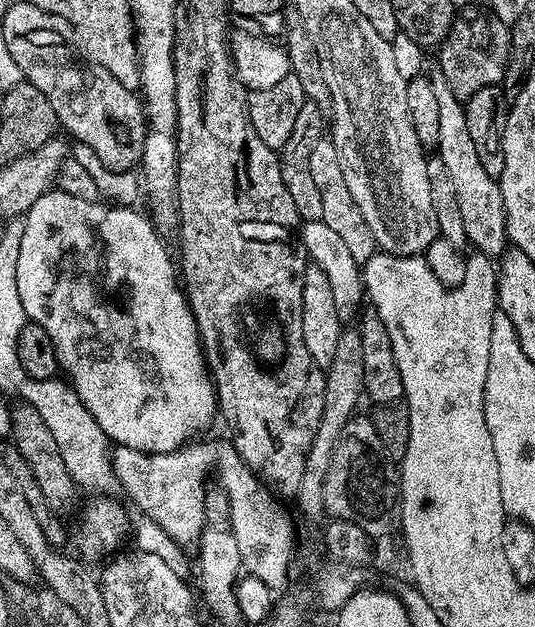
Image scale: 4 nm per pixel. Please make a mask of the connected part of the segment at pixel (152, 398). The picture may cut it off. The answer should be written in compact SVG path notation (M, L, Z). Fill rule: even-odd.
M59 189L46 192L23 216L22 245L18 249L18 297L22 301L25 316L31 322L42 325L46 333L50 333L50 341L54 341L56 356L60 362L60 371L70 380L72 387L78 393L82 405L94 413L94 421L102 425L109 440L113 444L150 453L170 453L179 451L204 426L211 415L218 411L216 388L210 378L209 368L206 366L206 355L202 350L200 331L196 328L196 319L192 315L192 308L188 306L185 292L182 290L181 280L178 278L177 264L168 257L168 251L160 240L157 228L143 210L135 211L132 207L107 207L104 201L82 201L82 197L70 197L70 193Z

